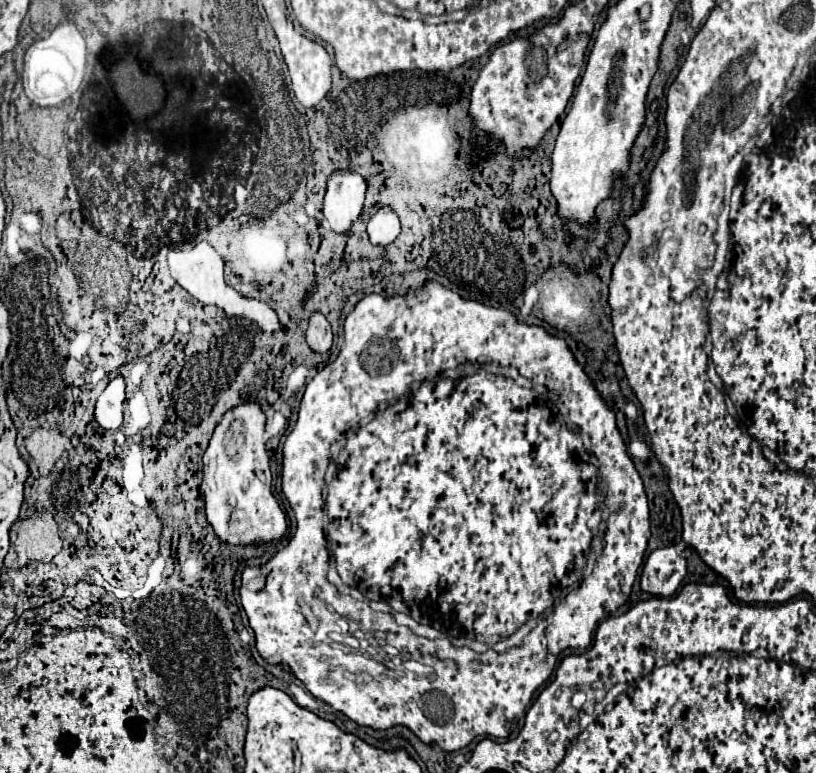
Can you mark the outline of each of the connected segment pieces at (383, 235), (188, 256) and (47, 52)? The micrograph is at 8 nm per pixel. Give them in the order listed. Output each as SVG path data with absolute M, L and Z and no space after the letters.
M383 207L379 209L369 225L367 225L367 235L371 239L373 245L379 245L379 247L387 247L391 245L401 233L401 225L399 225L399 217L389 209L389 207Z
M205 241L199 243L197 247L189 249L189 251L181 251L181 249L173 249L169 253L169 269L173 279L197 301L205 303L205 305L215 305L219 309L225 311L225 315L231 317L243 317L249 319L251 323L255 323L261 331L265 333L277 333L281 329L281 323L277 319L277 313L263 301L259 299L251 299L251 297L243 297L239 295L235 289L231 289L225 283L223 277L223 259L217 255L217 251L213 247L209 247Z
M71 21L61 23L47 39L33 43L25 53L23 87L27 97L39 107L59 105L81 87L85 75L85 61L87 61L87 51L83 35L77 31L77 27Z

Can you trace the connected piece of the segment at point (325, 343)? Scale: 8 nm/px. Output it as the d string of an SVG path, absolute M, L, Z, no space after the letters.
M313 313L307 327L307 345L315 353L327 353L333 345L333 333L329 321L321 313Z

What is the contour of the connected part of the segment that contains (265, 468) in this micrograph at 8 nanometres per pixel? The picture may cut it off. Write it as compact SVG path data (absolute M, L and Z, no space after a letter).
M245 403L225 413L203 455L203 493L207 521L229 545L259 545L281 539L287 531L283 509L271 491L269 455L263 441L265 415L257 403Z

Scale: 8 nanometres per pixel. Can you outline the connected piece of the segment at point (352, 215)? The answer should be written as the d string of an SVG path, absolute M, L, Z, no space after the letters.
M337 171L327 183L323 215L333 233L347 233L361 217L365 179L351 171Z

